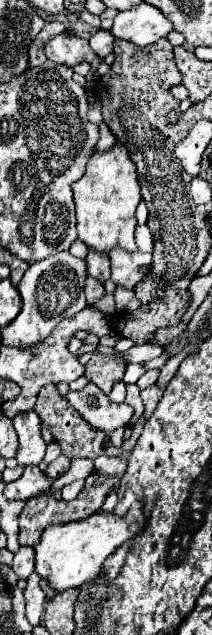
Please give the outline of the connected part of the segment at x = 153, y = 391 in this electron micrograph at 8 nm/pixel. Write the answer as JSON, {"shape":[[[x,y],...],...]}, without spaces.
{"shape":[[[156,385],[144,391],[144,417],[146,417],[146,419],[150,419],[150,415],[154,413],[160,397],[162,397],[162,389],[158,389]]]}

